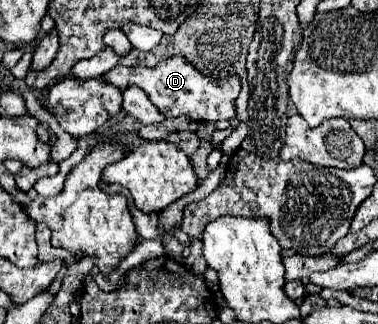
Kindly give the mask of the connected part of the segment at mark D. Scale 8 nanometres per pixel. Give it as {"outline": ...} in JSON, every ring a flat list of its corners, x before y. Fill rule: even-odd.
{"outline":[[183,56,169,58,161,62,157,68,133,68,133,66,115,66,107,74,103,74,105,82,111,82,117,88,139,86,147,92,151,102,165,114,167,118,187,116,195,122,217,122,217,120,231,120,235,116,235,98,241,90,241,82,237,76,227,78,209,78,197,72]]}

